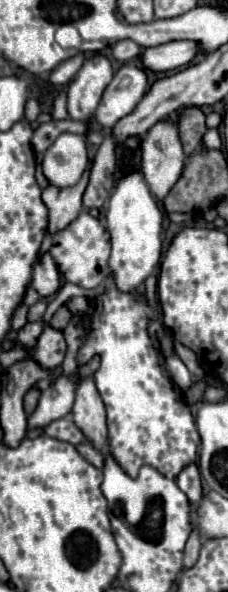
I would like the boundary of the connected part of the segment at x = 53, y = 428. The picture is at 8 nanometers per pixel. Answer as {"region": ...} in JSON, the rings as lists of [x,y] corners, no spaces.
{"region":[[[54,420],[54,422],[50,422],[44,428],[44,436],[50,436],[50,438],[56,438],[56,440],[74,444],[74,446],[78,446],[82,442],[88,442],[84,432],[72,420]]]}

